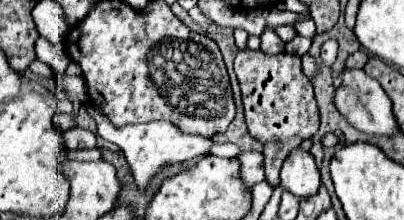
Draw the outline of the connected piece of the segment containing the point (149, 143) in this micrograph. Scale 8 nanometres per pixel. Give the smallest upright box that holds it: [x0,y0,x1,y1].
[86,103,212,191]

